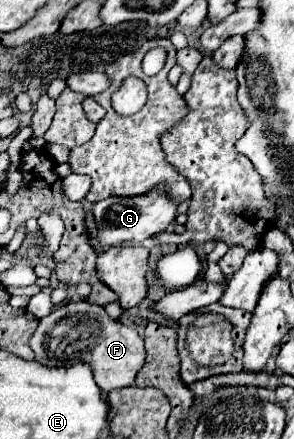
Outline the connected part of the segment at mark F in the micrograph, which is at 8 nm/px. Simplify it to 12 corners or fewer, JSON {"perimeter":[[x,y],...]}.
{"perimeter":[[74,300],[28,346],[48,368],[86,362],[108,394],[146,358],[136,328]]}

